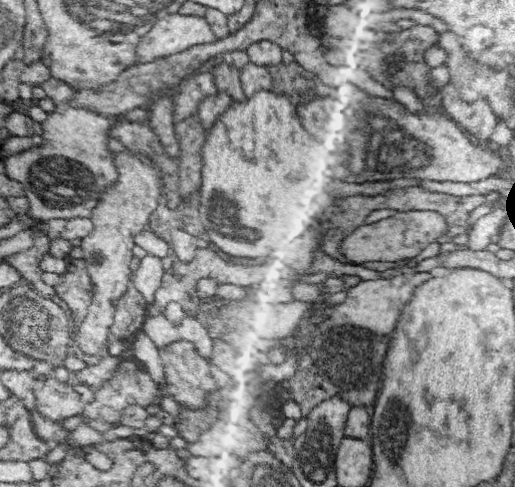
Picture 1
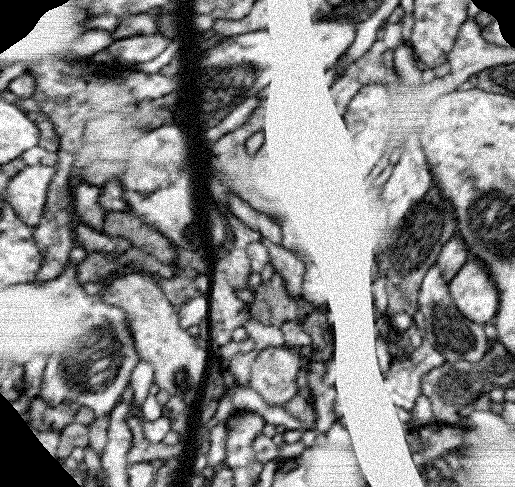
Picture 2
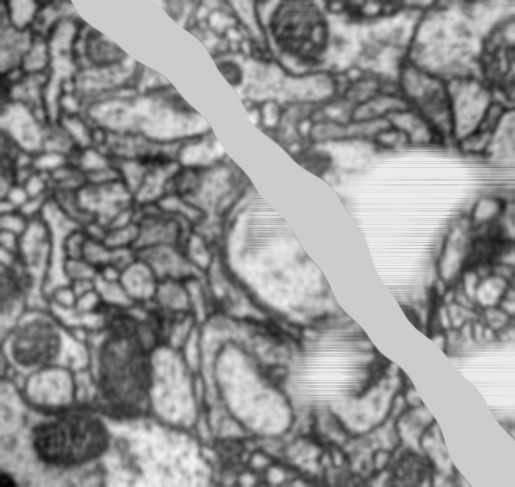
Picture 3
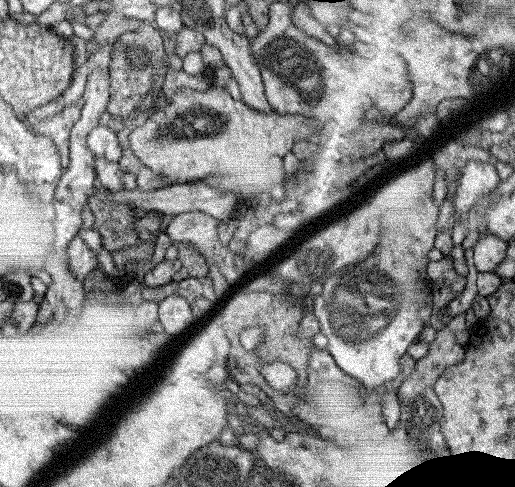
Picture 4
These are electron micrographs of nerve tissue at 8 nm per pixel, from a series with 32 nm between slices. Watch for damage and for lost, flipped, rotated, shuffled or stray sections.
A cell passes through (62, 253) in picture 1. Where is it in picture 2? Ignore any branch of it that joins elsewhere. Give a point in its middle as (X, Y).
(150, 410)

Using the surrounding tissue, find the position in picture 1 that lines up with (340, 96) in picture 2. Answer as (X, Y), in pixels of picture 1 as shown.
(415, 202)

